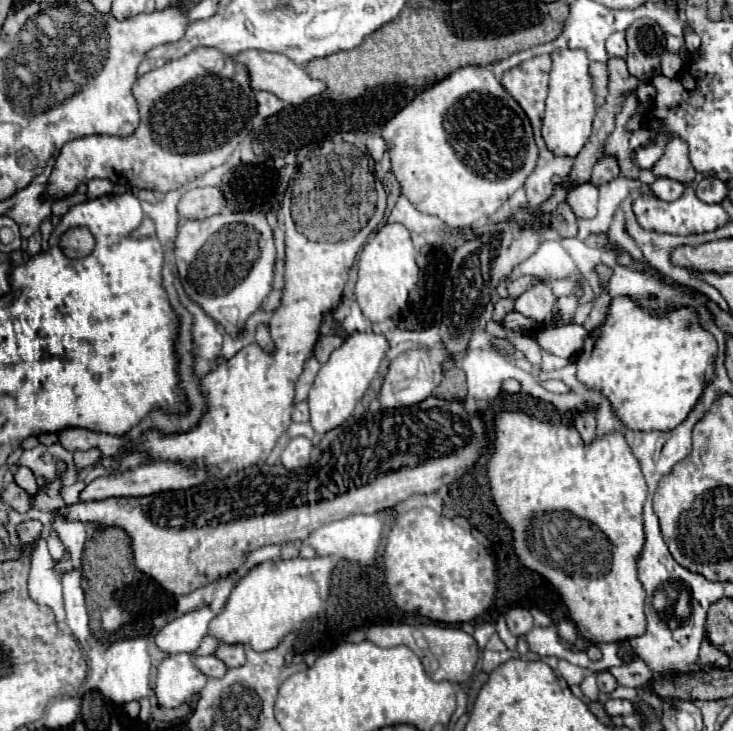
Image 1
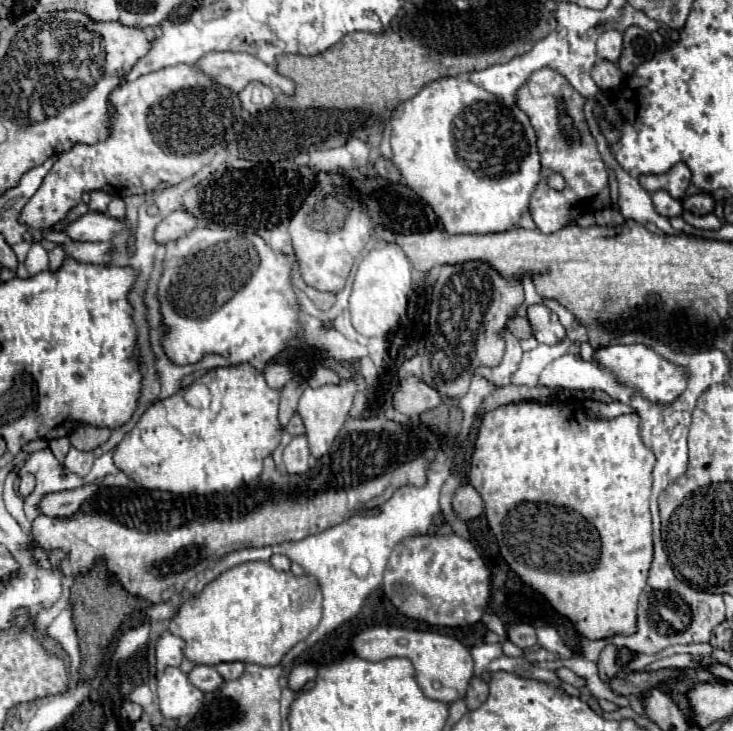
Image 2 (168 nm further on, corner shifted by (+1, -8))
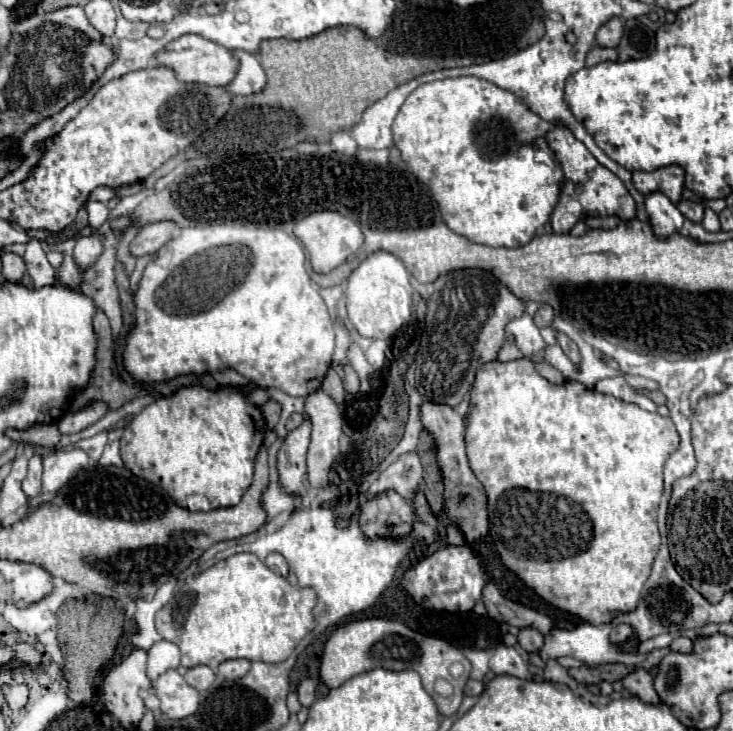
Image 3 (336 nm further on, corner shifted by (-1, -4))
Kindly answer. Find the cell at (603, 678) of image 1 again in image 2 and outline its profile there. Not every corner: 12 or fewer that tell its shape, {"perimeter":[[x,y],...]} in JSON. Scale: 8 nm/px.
{"perimeter":[[606,644],[600,652],[598,670],[604,682],[616,674],[616,646]]}

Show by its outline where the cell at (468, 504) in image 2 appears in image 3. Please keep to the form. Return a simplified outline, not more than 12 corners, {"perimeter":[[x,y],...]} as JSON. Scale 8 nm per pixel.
{"perimeter":[[420,404],[438,444],[448,518],[474,542],[488,532],[486,492],[468,466],[464,418]]}

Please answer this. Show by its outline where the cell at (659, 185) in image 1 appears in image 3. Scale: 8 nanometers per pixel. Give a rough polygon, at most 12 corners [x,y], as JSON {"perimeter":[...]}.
{"perimeter":[[662,192],[646,196],[650,224],[660,238],[682,228],[682,212]]}

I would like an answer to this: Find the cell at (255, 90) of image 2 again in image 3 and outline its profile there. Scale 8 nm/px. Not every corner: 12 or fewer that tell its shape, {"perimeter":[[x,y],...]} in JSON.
{"perimeter":[[234,52],[240,60],[230,94],[250,96],[266,88],[266,72],[258,58]]}

